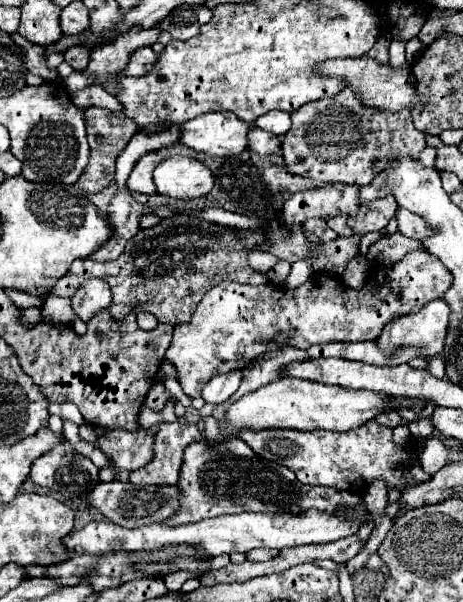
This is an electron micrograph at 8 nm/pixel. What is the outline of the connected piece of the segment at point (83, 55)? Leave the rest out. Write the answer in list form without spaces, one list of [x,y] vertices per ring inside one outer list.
[[[71,46],[71,50],[65,52],[65,62],[71,64],[73,70],[81,72],[89,64],[89,54],[91,50],[87,50],[87,46]]]

